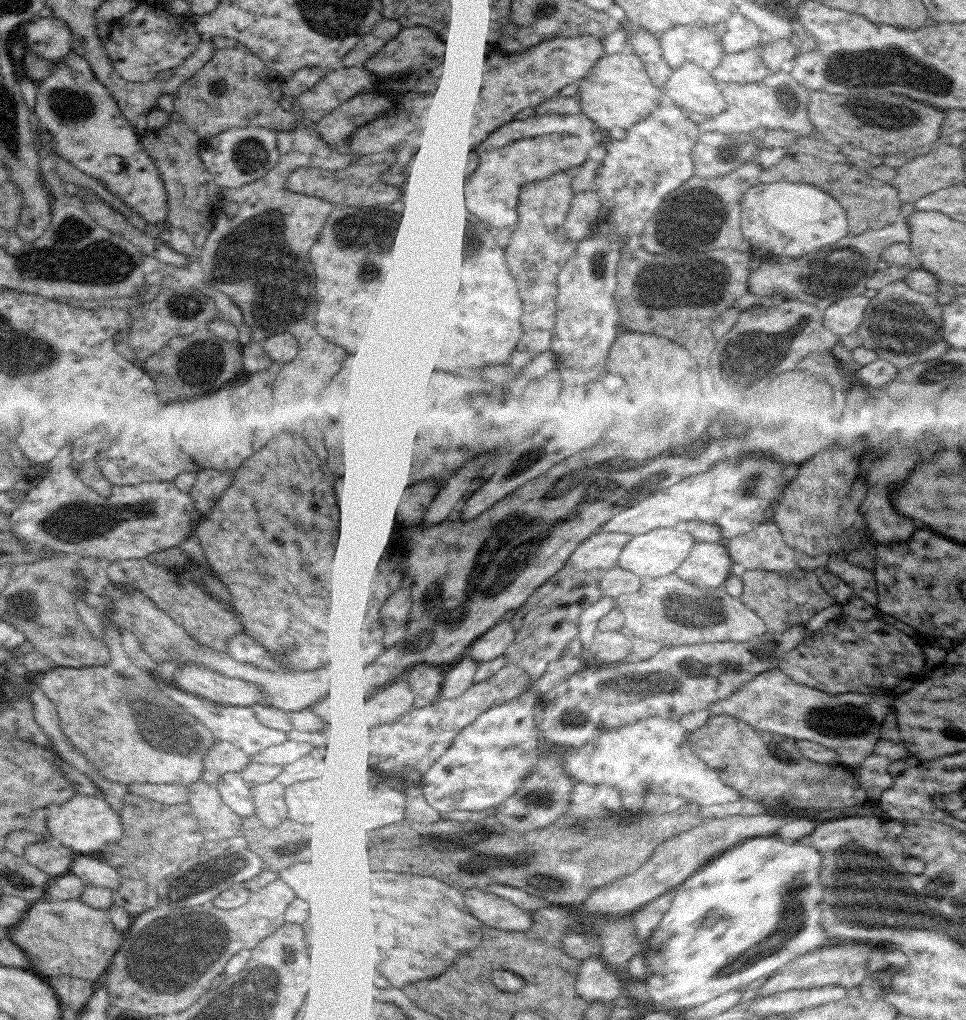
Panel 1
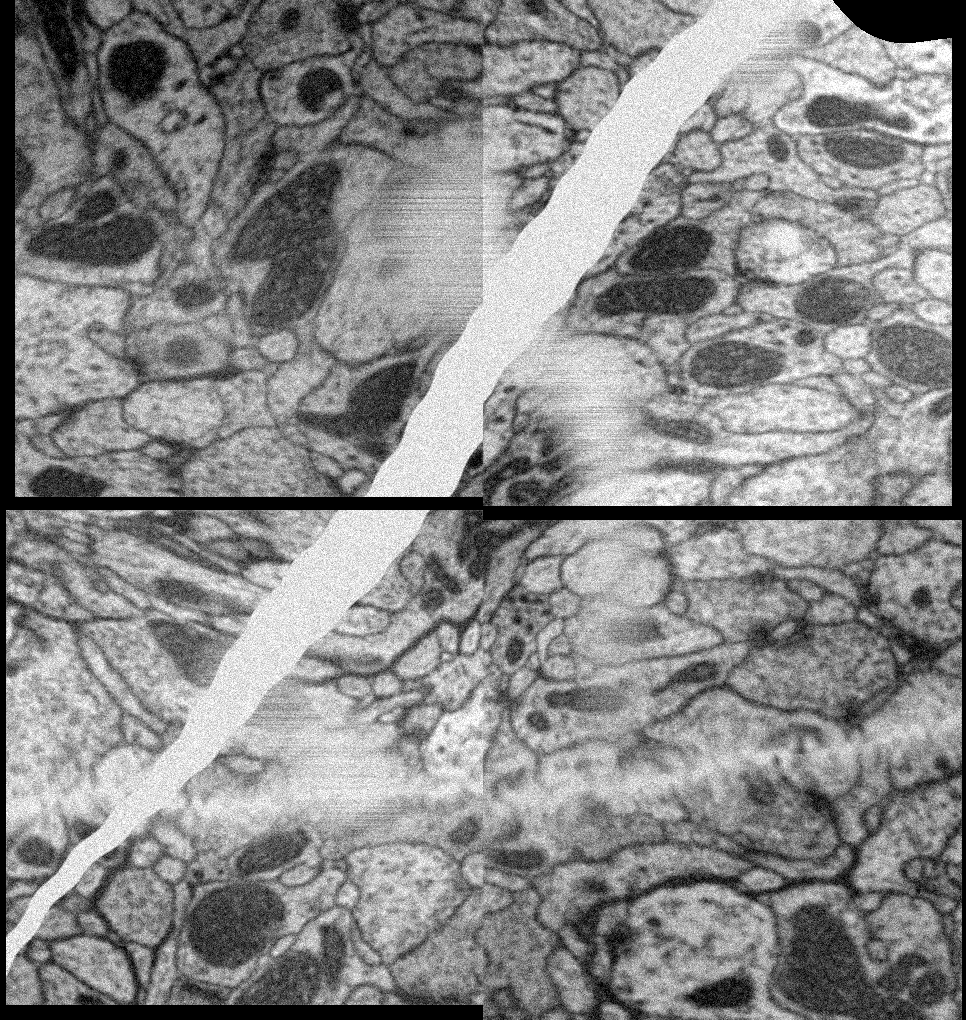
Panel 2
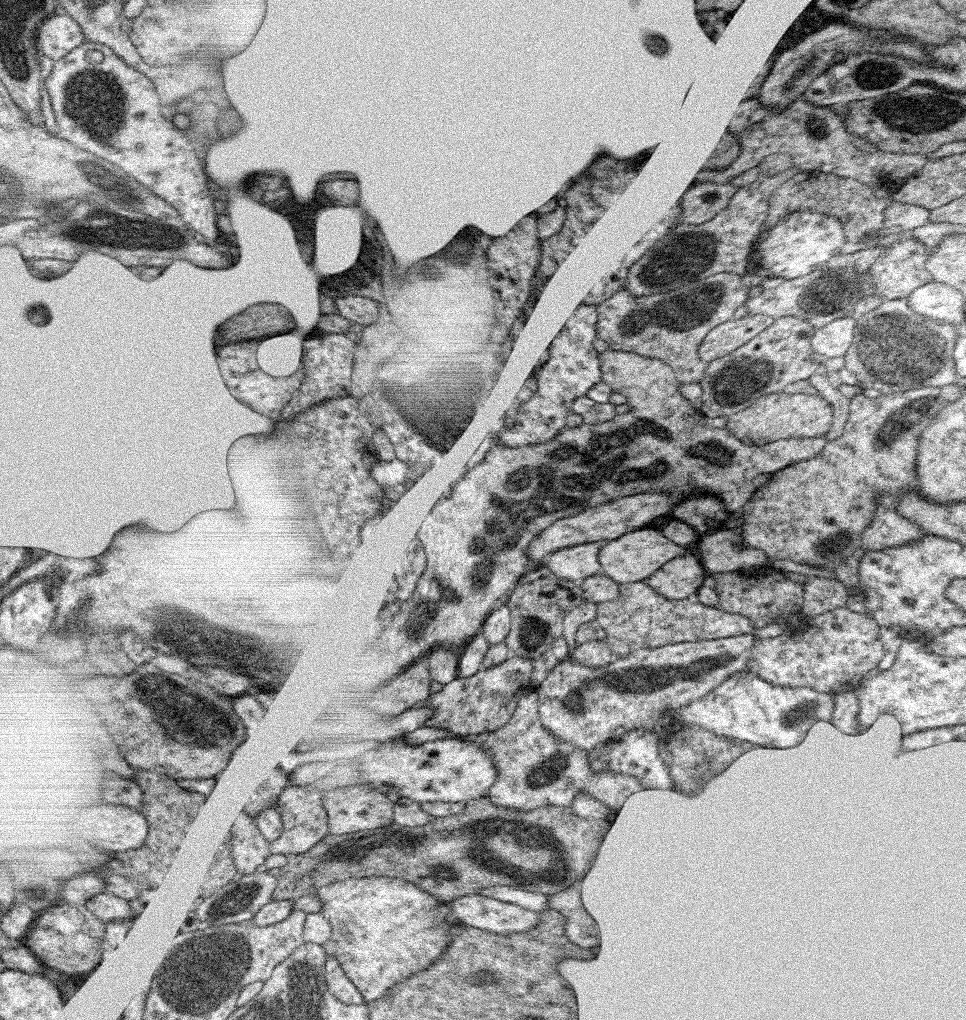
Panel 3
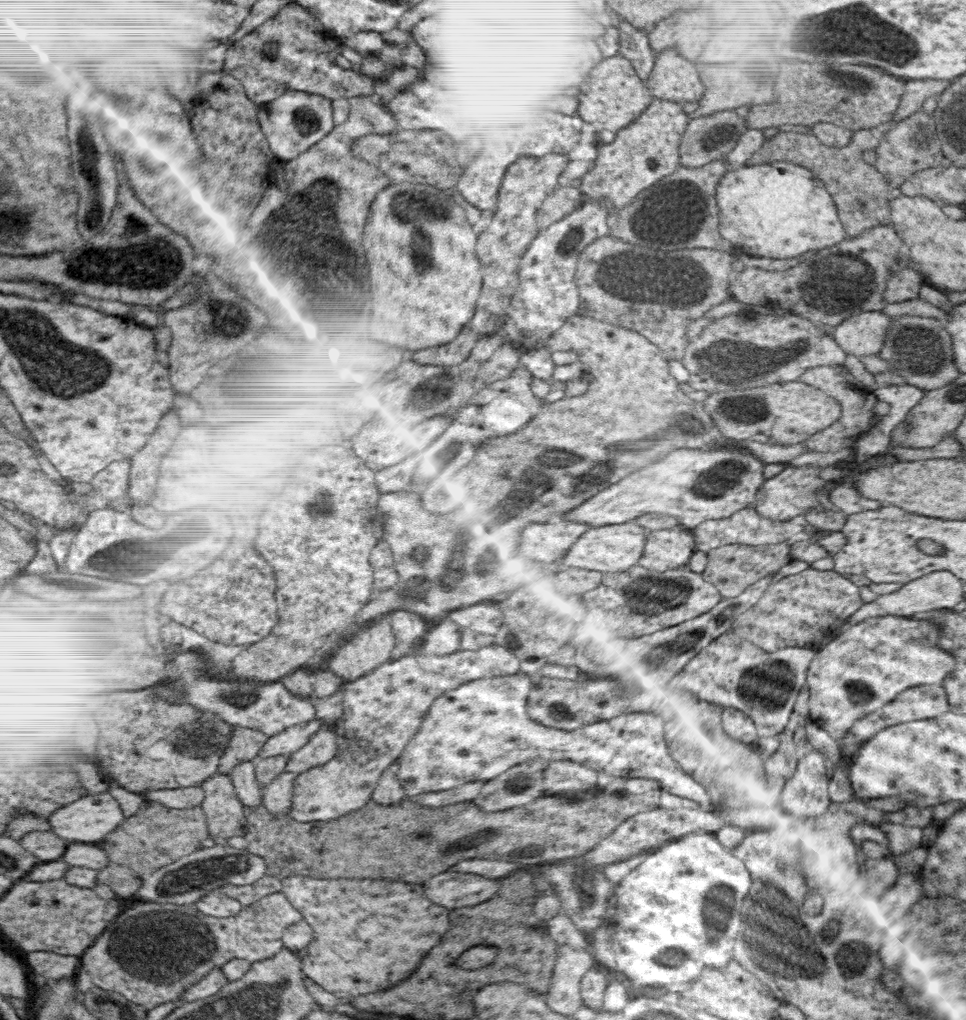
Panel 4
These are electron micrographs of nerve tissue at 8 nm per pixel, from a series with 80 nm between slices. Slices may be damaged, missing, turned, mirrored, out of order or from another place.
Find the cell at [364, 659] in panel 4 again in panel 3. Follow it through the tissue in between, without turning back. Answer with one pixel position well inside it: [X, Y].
[411, 688]

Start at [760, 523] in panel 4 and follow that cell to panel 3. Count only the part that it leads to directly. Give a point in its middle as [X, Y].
[717, 552]

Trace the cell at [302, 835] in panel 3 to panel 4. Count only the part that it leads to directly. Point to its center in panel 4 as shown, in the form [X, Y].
[277, 797]

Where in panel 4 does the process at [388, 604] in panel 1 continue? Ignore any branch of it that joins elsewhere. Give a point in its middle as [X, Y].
[382, 559]

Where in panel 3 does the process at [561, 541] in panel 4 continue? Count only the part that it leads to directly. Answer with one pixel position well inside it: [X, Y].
[579, 562]

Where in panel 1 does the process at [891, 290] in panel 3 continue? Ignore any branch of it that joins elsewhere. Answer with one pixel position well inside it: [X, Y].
[896, 254]

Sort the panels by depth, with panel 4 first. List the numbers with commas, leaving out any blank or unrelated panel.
4, 1, 2, 3

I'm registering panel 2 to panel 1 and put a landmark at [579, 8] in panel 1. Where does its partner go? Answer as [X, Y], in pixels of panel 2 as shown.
[564, 13]

